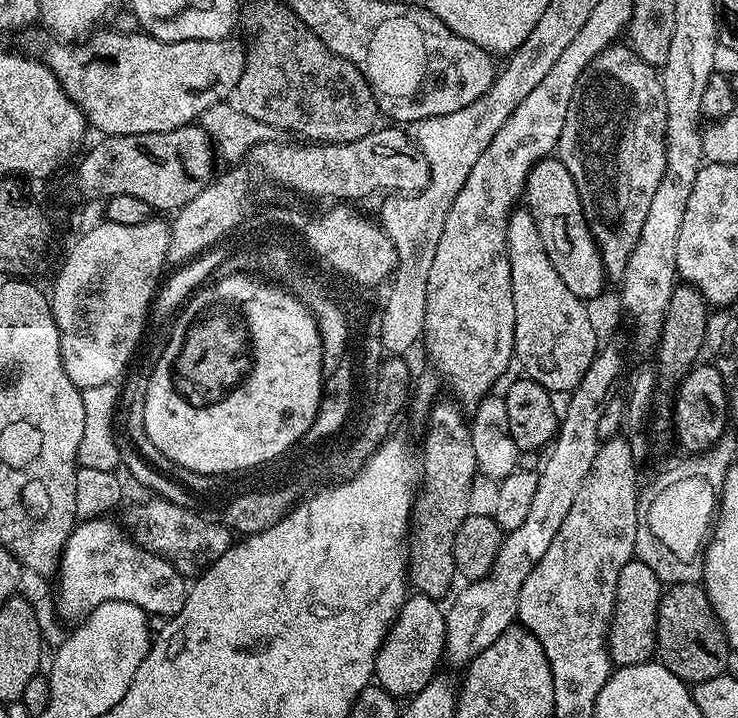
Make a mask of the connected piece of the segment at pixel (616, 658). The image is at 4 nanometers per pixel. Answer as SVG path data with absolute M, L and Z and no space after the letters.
M633 558L626 562L626 566L622 566L622 574L618 574L612 625L608 627L607 649L613 665L646 664L653 659L661 595L662 582L656 577L654 570L646 566L646 562Z

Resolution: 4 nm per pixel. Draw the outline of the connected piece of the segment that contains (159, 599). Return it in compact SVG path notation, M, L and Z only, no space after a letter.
M81 519L73 528L64 547L64 553L60 556L58 575L54 580L57 614L64 620L79 622L89 616L95 608L102 606L102 602L121 600L138 606L143 612L147 612L153 617L177 616L188 597L189 585L186 583L185 577L168 560L163 560L161 556L155 556L153 552L140 548L128 532L122 530L119 523L116 525L114 521L108 519Z

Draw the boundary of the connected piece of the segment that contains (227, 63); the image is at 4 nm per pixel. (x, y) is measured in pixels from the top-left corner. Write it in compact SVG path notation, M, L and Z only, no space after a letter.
M143 30L136 33L100 31L93 31L79 42L52 42L56 44L42 53L42 59L54 78L58 78L62 90L66 90L69 98L80 107L85 121L104 136L154 134L199 121L210 106L225 103L235 93L242 78L246 51L243 39L166 42Z

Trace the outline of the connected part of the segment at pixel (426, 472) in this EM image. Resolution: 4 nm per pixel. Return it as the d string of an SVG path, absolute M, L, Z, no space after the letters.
M437 399L426 413L428 429L424 432L424 460L422 456L422 483L418 488L416 503L412 506L410 525L410 543L408 549L408 583L421 596L441 598L448 592L452 579L458 573L454 562L454 534L458 526L470 515L468 503L472 500L472 479L477 479L476 459L472 429L466 416L463 416L461 405L455 399Z

